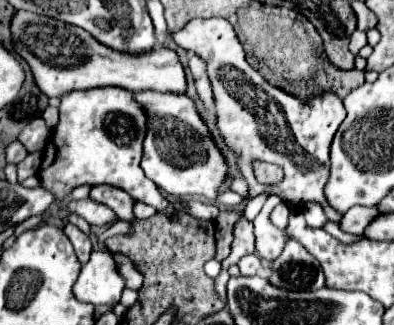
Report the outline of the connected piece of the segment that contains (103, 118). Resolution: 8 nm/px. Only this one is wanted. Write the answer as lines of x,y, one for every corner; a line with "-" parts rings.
90,88
90,90
72,90
60,98
60,120
54,128
54,136
44,150
44,162
38,168
40,186
52,190
54,202
48,208
48,214
60,220
66,220
70,214
80,214
72,210
72,202
60,206
68,192
80,184
112,184
126,190
134,200
146,202
156,210
172,208
170,202
158,192
152,180
142,174
142,142
146,134
146,114
132,98
130,90
122,88

